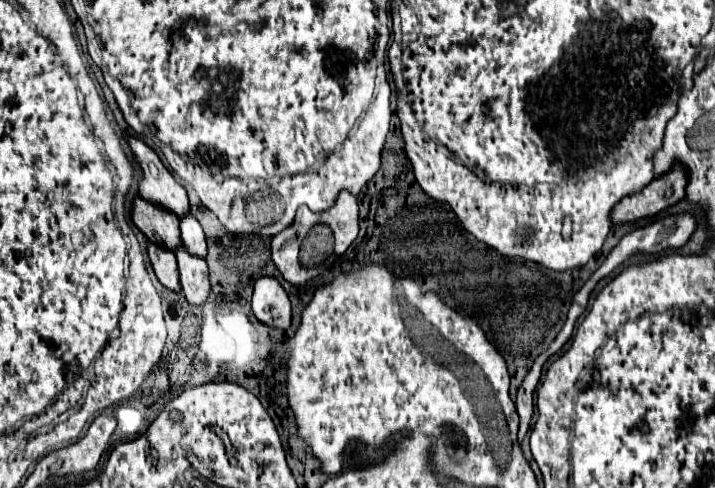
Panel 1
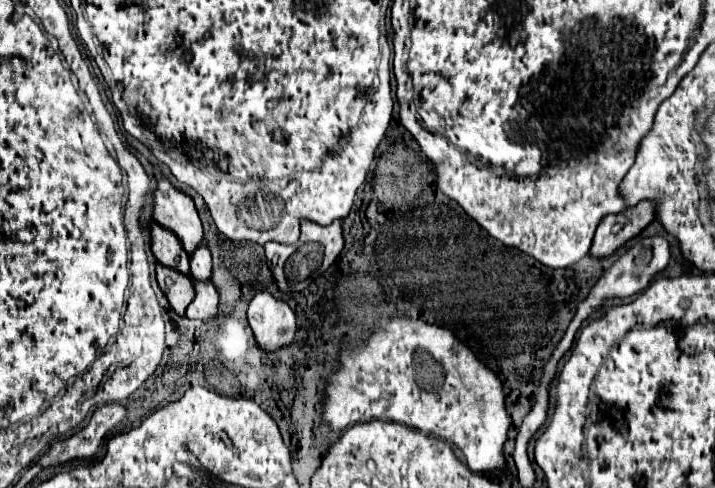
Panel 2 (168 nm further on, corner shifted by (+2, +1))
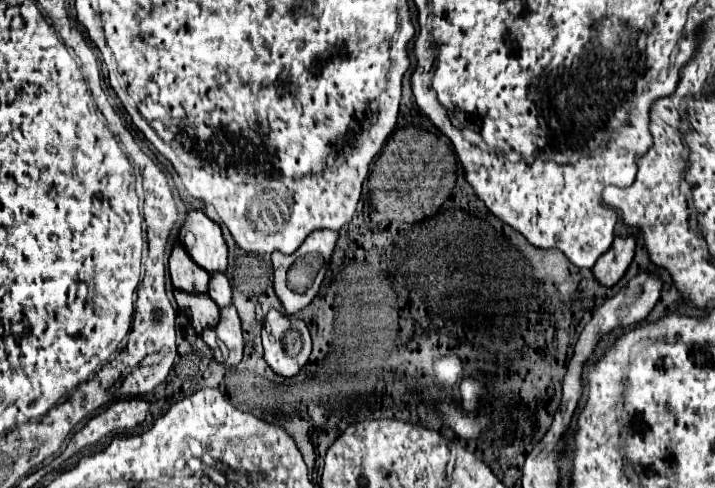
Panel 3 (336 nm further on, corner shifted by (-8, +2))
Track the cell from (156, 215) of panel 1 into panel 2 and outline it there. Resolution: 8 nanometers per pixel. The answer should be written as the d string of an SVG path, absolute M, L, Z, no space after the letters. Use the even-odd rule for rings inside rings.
M152 224L152 252L156 260L184 276L190 274L190 256L180 248L180 240L160 224Z

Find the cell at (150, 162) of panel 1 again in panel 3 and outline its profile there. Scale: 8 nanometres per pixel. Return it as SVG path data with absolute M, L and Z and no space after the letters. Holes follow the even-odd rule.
M202 211L186 213L186 221L180 227L180 241L192 261L196 261L208 273L226 271L228 249L222 231Z

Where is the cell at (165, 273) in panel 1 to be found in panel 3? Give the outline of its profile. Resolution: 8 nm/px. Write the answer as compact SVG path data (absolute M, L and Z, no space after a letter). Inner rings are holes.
M174 289L174 297L176 303L180 305L180 309L184 309L184 313L188 315L190 323L194 325L196 333L202 333L204 327L212 327L218 323L218 307L214 307L214 299L210 299L210 295L186 295L186 291L178 291Z

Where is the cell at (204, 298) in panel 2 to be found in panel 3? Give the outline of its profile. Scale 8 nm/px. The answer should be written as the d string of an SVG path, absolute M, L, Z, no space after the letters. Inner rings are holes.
M222 307L218 323L214 327L206 327L206 331L202 331L202 339L214 349L216 361L226 363L228 367L238 365L242 359L244 339L236 307Z

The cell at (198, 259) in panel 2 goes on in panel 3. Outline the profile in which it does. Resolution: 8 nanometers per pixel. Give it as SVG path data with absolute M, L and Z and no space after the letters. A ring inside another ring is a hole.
M218 271L218 275L210 277L210 297L216 301L218 307L226 307L228 303L232 303L232 291L230 291L230 283L226 279L224 273Z

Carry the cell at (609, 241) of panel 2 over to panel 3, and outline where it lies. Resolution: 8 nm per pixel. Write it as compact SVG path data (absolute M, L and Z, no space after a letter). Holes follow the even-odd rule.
M634 235L614 237L610 251L606 255L598 257L598 263L592 267L594 277L606 287L612 287L614 283L618 283L618 279L626 273L630 261L634 257L634 249L636 249L634 245L636 245Z

